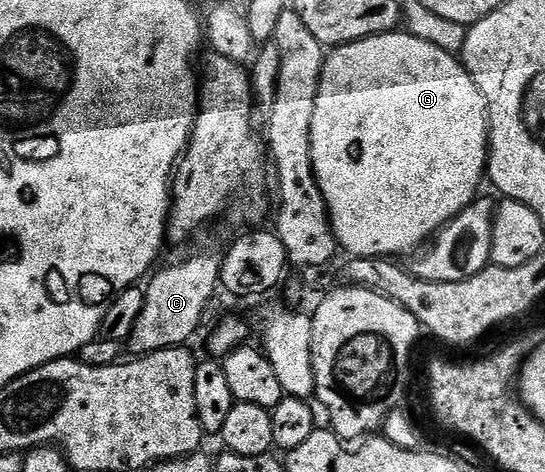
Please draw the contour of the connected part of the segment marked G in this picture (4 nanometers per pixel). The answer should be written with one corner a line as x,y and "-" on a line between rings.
408,33
367,37
363,41
334,47
325,56
319,93
315,97
315,113
311,113
311,161
323,201
329,210
337,246
344,254
346,251
346,256
383,259
405,255
408,251
413,253
478,198
480,191
477,190
481,182
486,182
489,165
489,110
479,85
475,85
458,56
439,49
439,45
431,45
431,41
419,41
419,37

